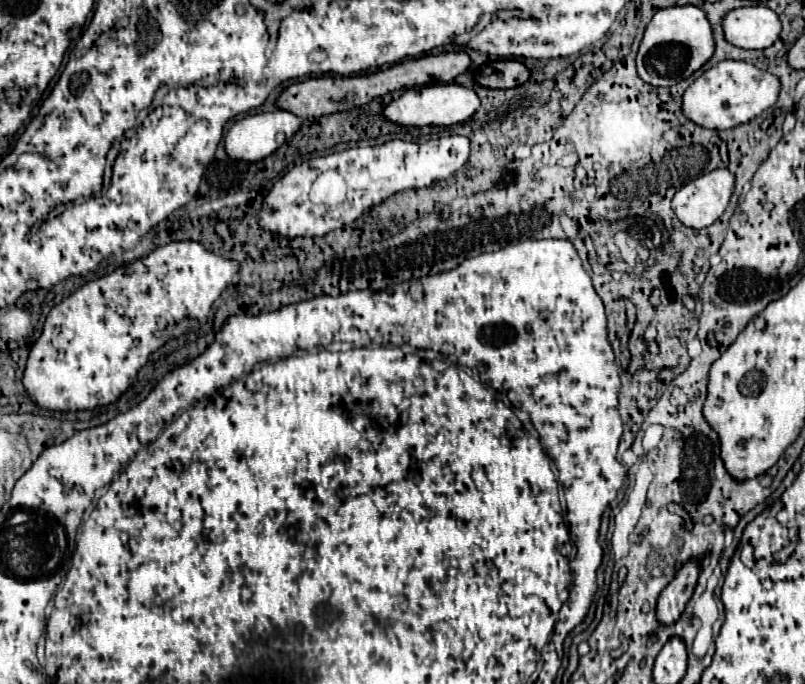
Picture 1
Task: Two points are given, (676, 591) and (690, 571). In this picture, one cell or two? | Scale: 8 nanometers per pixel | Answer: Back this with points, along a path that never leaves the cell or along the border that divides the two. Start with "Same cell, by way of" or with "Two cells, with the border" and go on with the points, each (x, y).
Same cell, by way of (681, 575)

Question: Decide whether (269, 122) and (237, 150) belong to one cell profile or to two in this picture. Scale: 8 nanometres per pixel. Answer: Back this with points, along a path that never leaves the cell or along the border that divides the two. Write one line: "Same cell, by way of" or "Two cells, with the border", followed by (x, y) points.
Same cell, by way of (252, 139)

